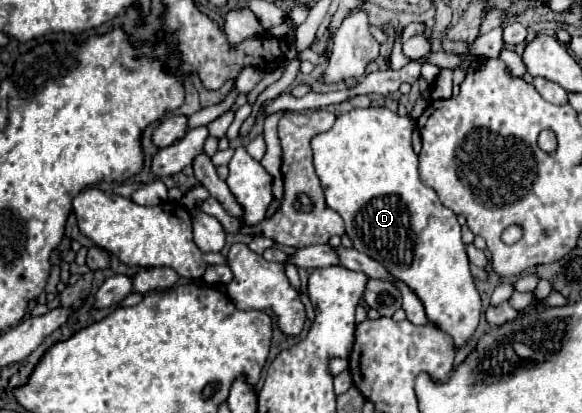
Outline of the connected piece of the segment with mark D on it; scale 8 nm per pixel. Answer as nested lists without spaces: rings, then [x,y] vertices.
[[[368,107],[368,109],[352,109],[348,113],[342,113],[338,115],[334,127],[326,133],[320,133],[312,139],[312,151],[314,151],[314,167],[316,167],[316,175],[322,183],[322,189],[324,189],[324,195],[326,195],[326,205],[330,209],[334,209],[336,213],[340,213],[340,217],[344,219],[346,223],[346,235],[352,239],[352,245],[354,249],[360,249],[360,253],[368,253],[368,257],[380,261],[390,273],[396,273],[396,277],[400,277],[418,297],[420,301],[424,303],[424,309],[428,313],[428,319],[442,331],[446,331],[454,341],[456,341],[456,347],[464,345],[472,333],[476,331],[478,327],[478,321],[480,321],[480,313],[482,313],[482,301],[480,301],[480,295],[476,291],[476,285],[474,285],[474,279],[470,275],[470,261],[466,257],[466,249],[464,249],[464,243],[462,243],[462,237],[460,237],[460,223],[456,221],[456,213],[450,211],[448,207],[444,207],[436,195],[434,189],[428,189],[422,181],[420,181],[420,175],[418,175],[418,155],[414,153],[412,149],[412,131],[414,131],[414,125],[410,121],[410,115],[406,117],[400,117],[398,113],[392,113],[390,109],[386,107]]]

